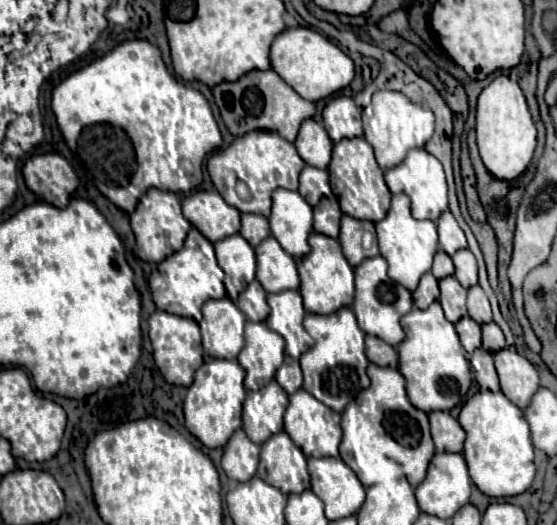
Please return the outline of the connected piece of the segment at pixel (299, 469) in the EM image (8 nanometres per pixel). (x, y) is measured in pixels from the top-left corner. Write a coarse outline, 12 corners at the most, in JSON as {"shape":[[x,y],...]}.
{"shape":[[285,431],[261,445],[257,475],[285,495],[311,487]]}

